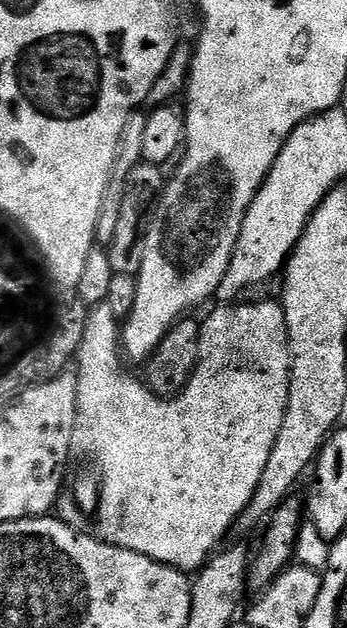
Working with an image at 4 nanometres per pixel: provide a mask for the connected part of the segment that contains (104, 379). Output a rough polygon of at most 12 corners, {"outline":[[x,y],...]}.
{"outline":[[220,306],[159,398],[87,311],[101,542],[199,571],[282,438],[284,307]]}

